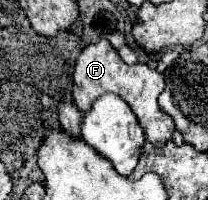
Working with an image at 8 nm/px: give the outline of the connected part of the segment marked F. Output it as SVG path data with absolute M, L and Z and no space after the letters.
M99 39L91 45L87 45L81 55L75 59L75 71L73 71L73 103L79 111L89 111L89 105L103 93L115 93L119 95L127 105L131 105L131 111L137 115L145 137L155 147L165 145L171 141L171 133L175 131L173 119L157 105L157 97L161 95L165 85L163 75L157 69L151 69L143 63L127 65L117 51L111 47L109 41Z

